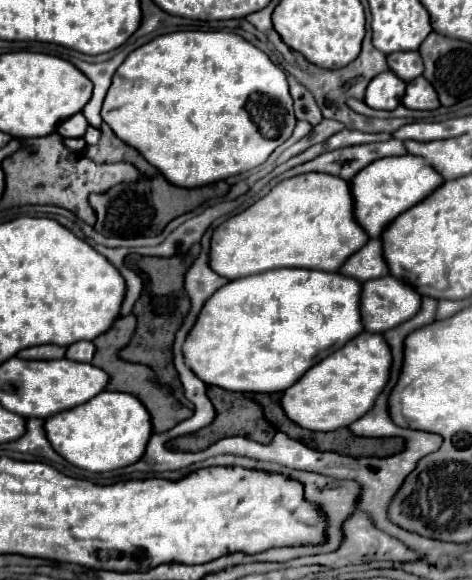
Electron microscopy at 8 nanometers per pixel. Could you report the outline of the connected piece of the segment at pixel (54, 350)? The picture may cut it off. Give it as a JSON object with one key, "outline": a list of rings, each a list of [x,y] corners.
{"outline":[[[37,345],[37,347],[27,347],[21,353],[17,353],[21,359],[63,359],[65,357],[65,347],[59,345]]]}

